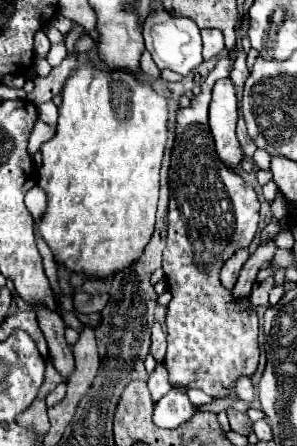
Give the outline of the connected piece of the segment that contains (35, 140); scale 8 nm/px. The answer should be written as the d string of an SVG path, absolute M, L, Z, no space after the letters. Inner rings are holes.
M38 120L38 124L34 126L34 130L32 130L32 134L30 134L28 154L32 156L34 152L38 152L38 150L40 150L40 146L42 146L46 140L50 140L54 134L56 134L56 128L54 128L54 126L50 126L50 124L46 124L46 122Z

